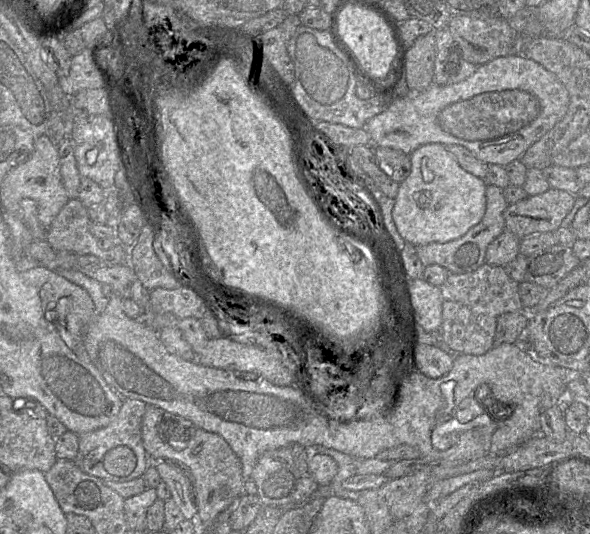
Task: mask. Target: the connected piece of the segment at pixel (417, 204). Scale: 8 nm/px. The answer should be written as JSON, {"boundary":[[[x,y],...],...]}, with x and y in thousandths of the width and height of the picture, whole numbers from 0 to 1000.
{"boundary":[[[719,270],[695,288],[695,301],[695,326],[676,345],[664,395],[671,427],[688,453],[702,461],[761,453],[815,414],[825,343],[786,318],[754,272]]]}

